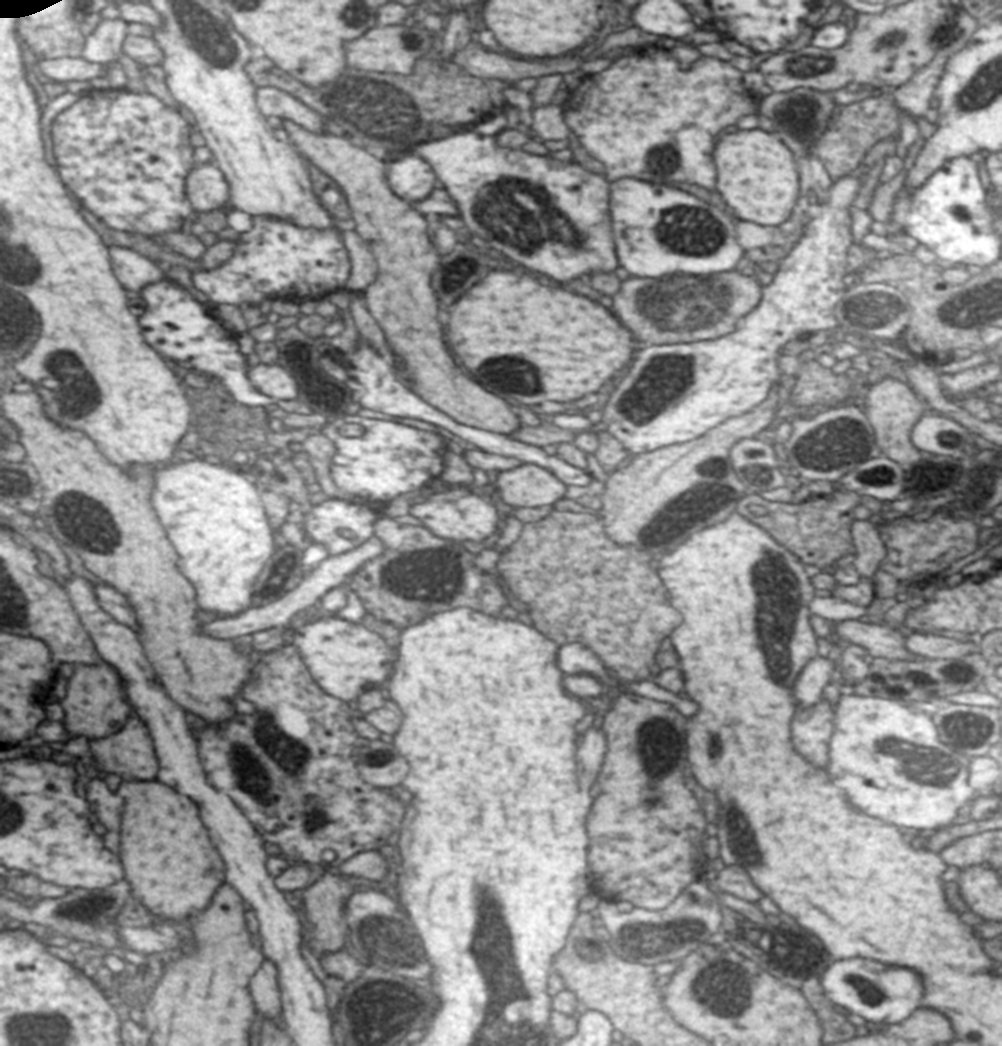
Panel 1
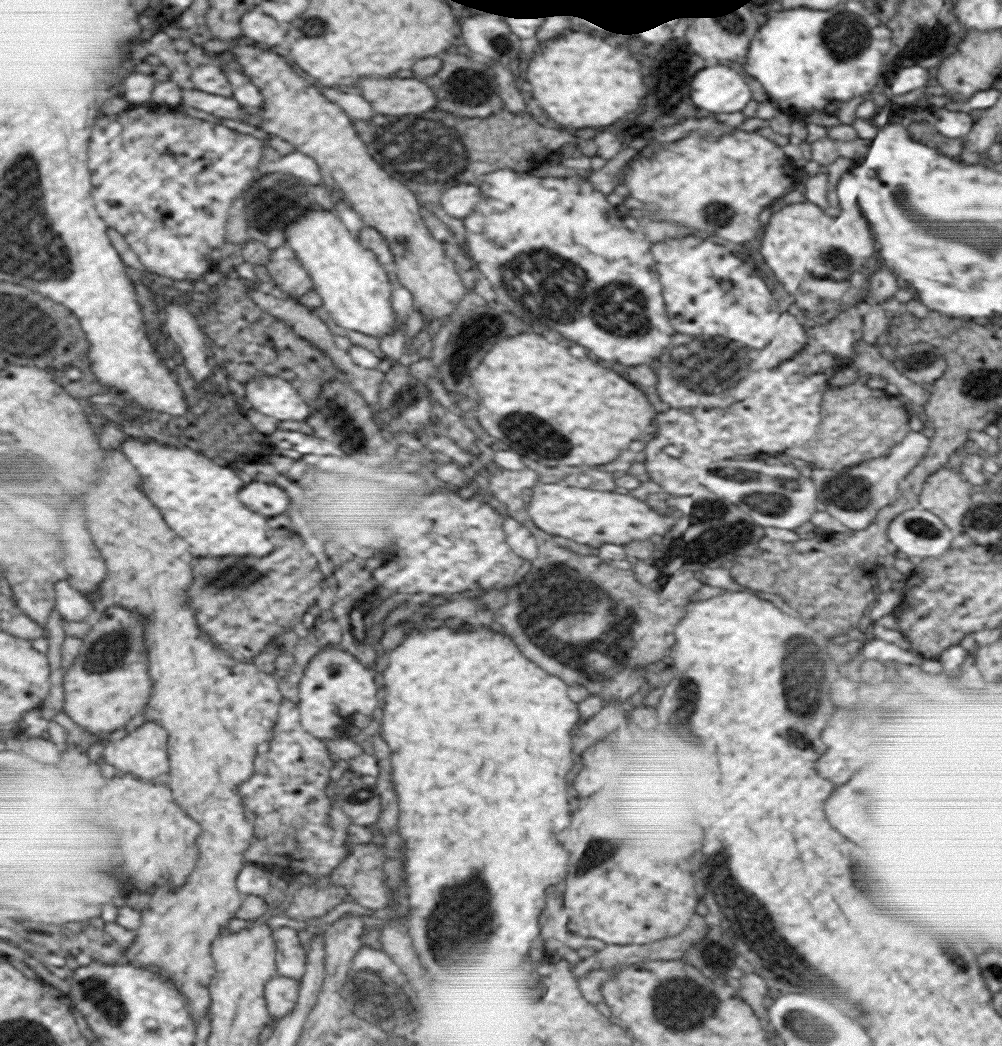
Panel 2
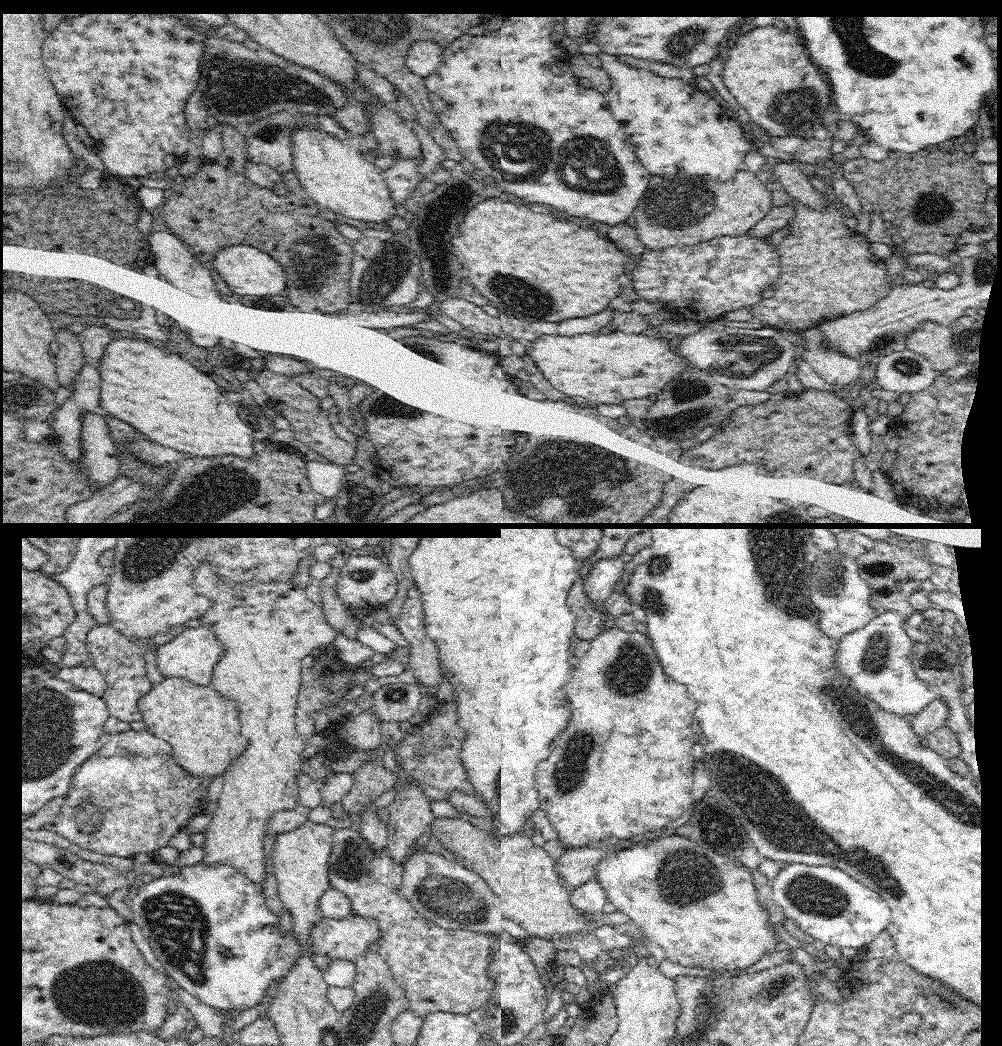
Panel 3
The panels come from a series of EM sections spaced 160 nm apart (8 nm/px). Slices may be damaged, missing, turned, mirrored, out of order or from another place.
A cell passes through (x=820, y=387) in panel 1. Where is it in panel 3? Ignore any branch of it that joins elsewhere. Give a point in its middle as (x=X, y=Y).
(x=827, y=272)

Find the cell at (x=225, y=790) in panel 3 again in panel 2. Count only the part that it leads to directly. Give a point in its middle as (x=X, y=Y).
(x=217, y=710)

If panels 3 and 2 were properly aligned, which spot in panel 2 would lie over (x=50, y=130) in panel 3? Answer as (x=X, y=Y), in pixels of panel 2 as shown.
(x=83, y=226)

